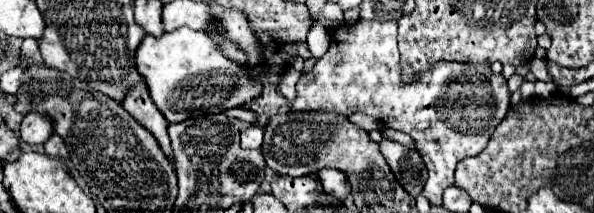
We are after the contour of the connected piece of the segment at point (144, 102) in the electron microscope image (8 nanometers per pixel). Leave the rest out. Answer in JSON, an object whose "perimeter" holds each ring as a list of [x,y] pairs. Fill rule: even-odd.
{"perimeter":[[[138,82],[136,86],[132,86],[128,90],[128,96],[122,102],[122,106],[126,108],[126,112],[132,114],[132,118],[136,122],[140,122],[140,126],[144,126],[158,140],[158,144],[164,150],[166,158],[170,158],[170,162],[174,164],[172,148],[170,148],[170,138],[168,138],[168,132],[166,132],[168,122],[166,122],[166,118],[162,118],[160,110],[152,102],[146,84],[144,82]]]}

